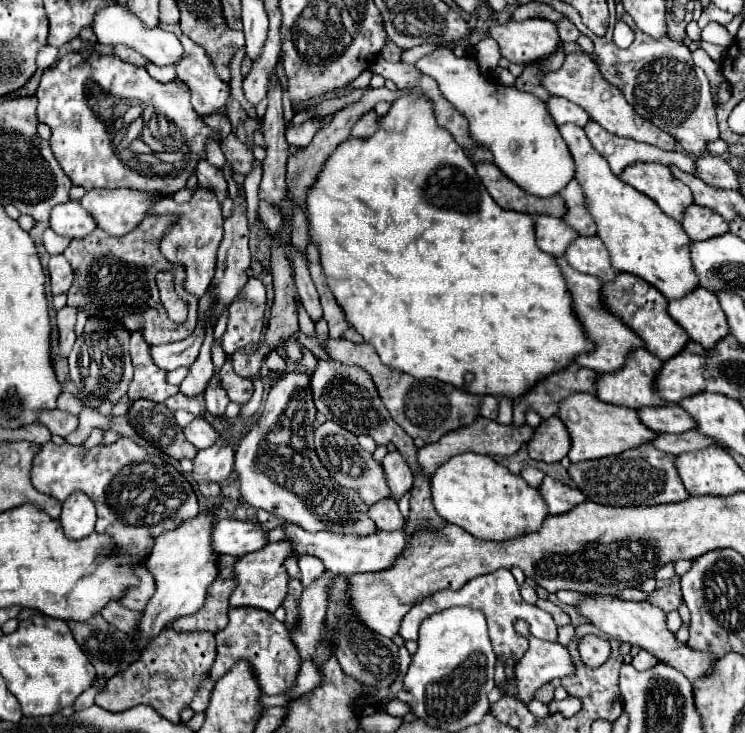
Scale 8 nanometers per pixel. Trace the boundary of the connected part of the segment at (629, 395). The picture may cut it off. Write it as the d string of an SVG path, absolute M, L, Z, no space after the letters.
M637 348L627 356L627 362L619 372L599 376L597 398L603 402L609 402L609 404L625 406L625 408L633 408L633 410L641 410L647 406L665 406L667 402L663 402L659 398L659 394L655 392L655 376L659 374L661 366L663 366L663 362L659 358L655 358L645 348Z

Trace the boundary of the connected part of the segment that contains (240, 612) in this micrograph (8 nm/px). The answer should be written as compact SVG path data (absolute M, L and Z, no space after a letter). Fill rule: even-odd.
M231 608L229 624L217 632L217 658L211 668L211 678L219 680L237 660L247 660L257 670L257 680L265 695L288 692L296 682L301 668L299 654L289 638L283 622L279 622L271 612L261 608Z

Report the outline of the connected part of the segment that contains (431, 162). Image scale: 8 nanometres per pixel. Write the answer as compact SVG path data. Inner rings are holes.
M409 88L391 104L387 116L379 118L379 130L369 140L349 138L337 146L337 150L327 158L315 186L307 194L305 212L309 218L311 240L319 246L327 284L343 308L347 322L369 344L375 346L381 362L389 368L397 368L419 380L435 378L477 396L491 394L495 398L515 400L515 396L521 396L527 392L527 388L533 388L539 380L551 376L551 372L567 368L567 364L571 364L579 352L591 352L591 344L587 344L587 332L583 332L583 324L579 324L579 318L571 308L571 292L567 292L567 282L563 280L563 272L559 272L559 264L555 264L555 258L551 254L543 254L543 250L539 250L535 244L533 216L503 210L495 204L463 148L447 130L437 126L431 102L425 98L415 98ZM467 374L473 374L471 382L465 380Z

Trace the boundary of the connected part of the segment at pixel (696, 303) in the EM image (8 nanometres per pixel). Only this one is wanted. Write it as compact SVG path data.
M697 288L681 300L671 300L669 314L687 330L693 342L699 342L707 350L715 348L729 334L727 316L723 316L717 296L705 288Z

